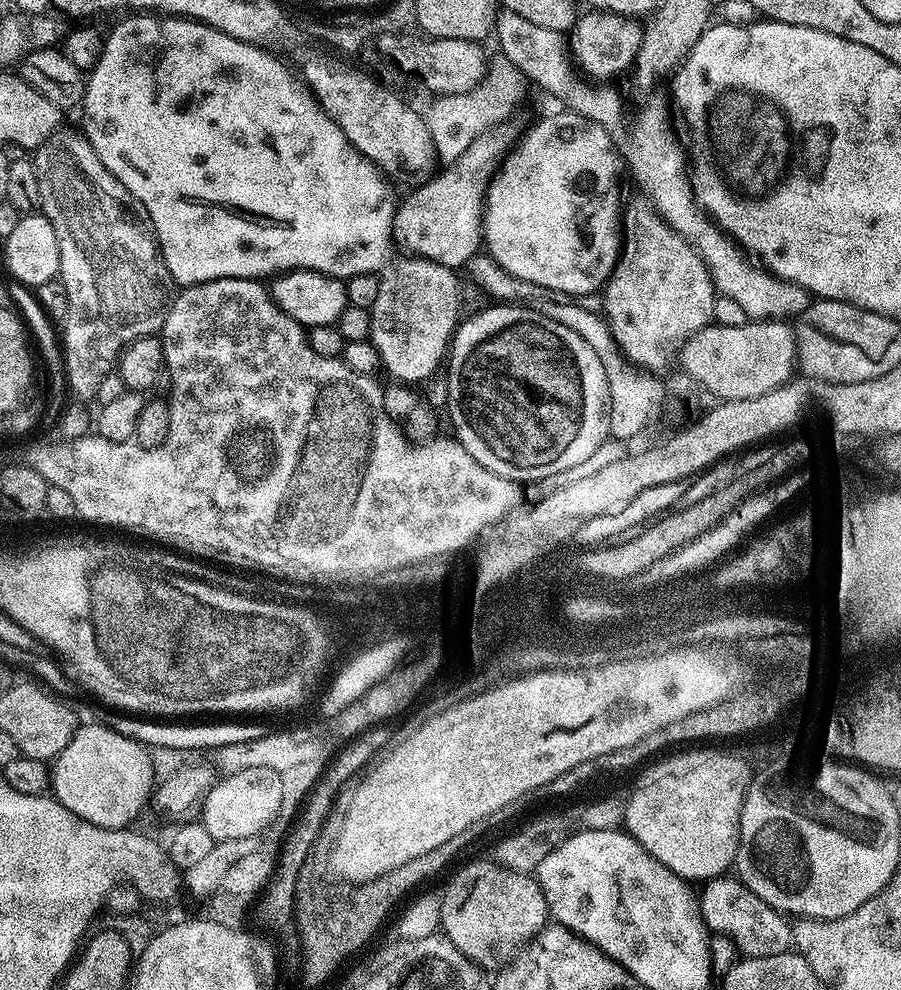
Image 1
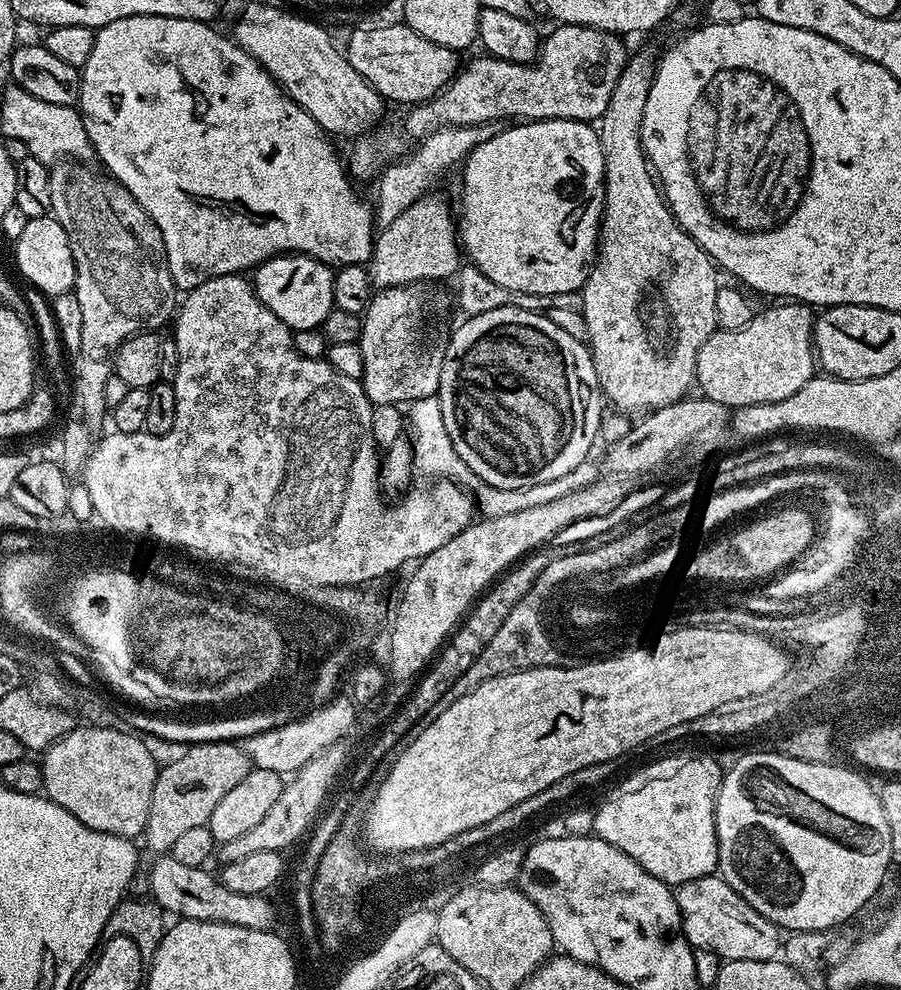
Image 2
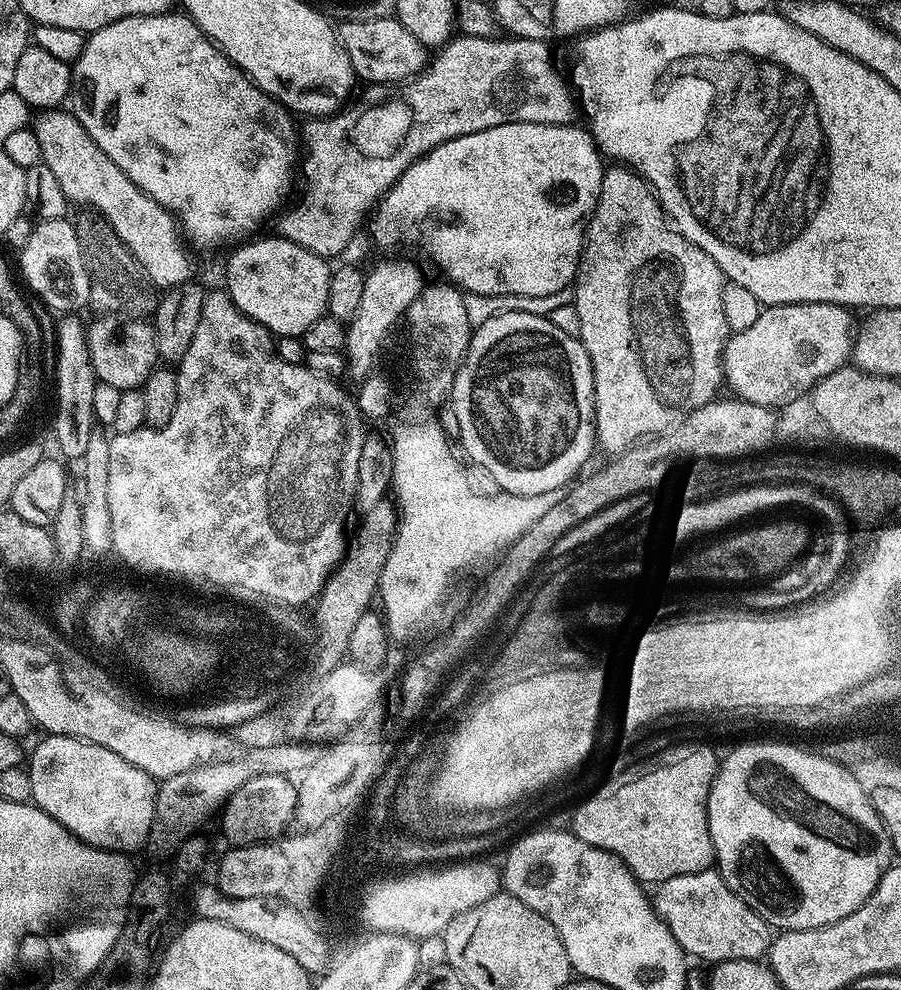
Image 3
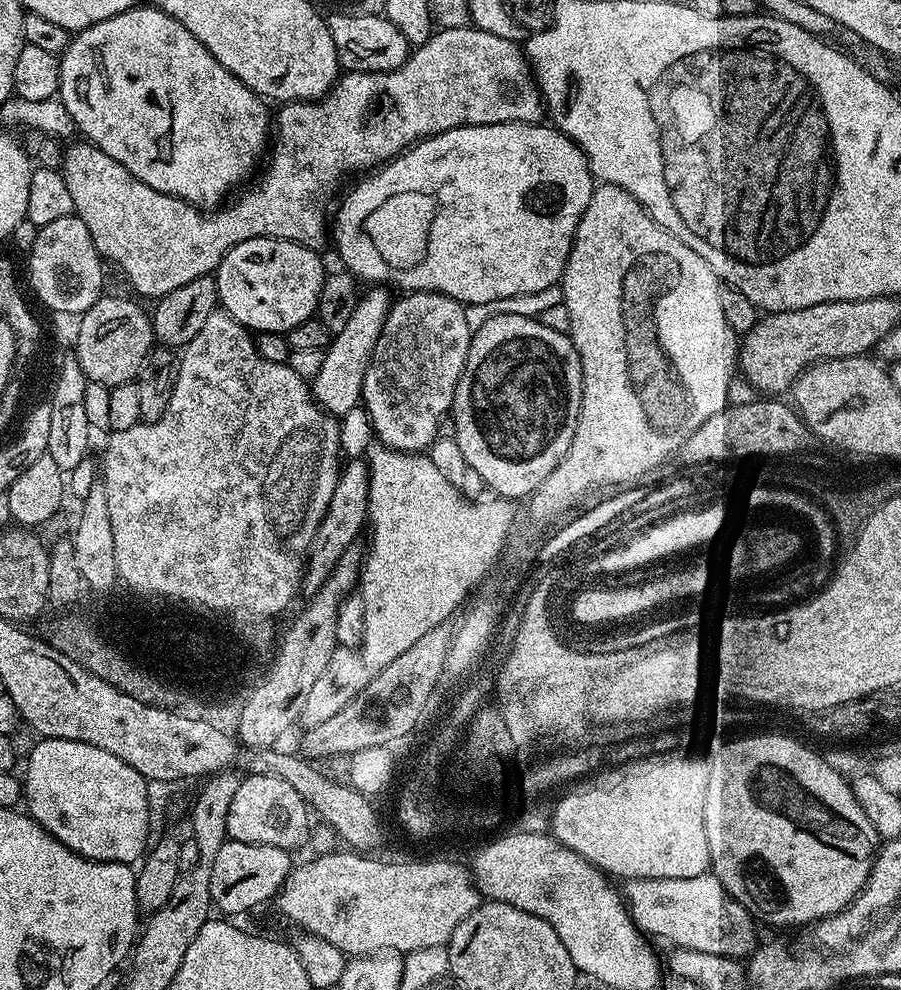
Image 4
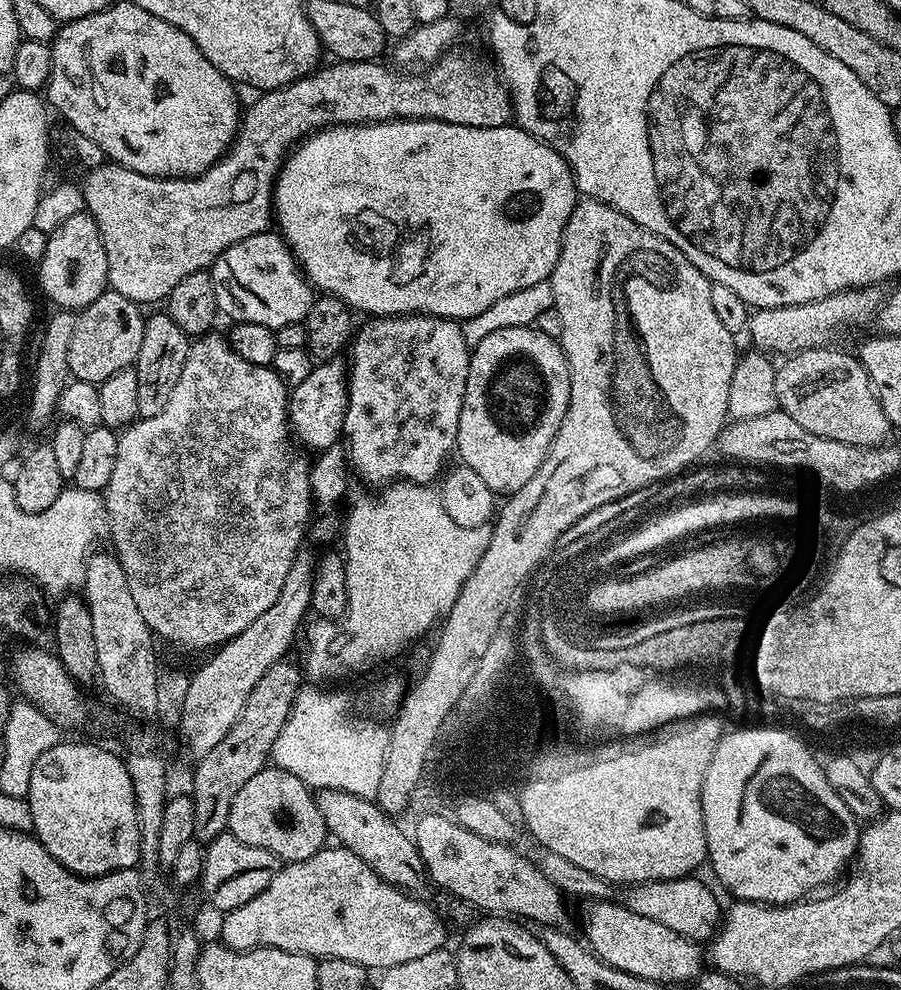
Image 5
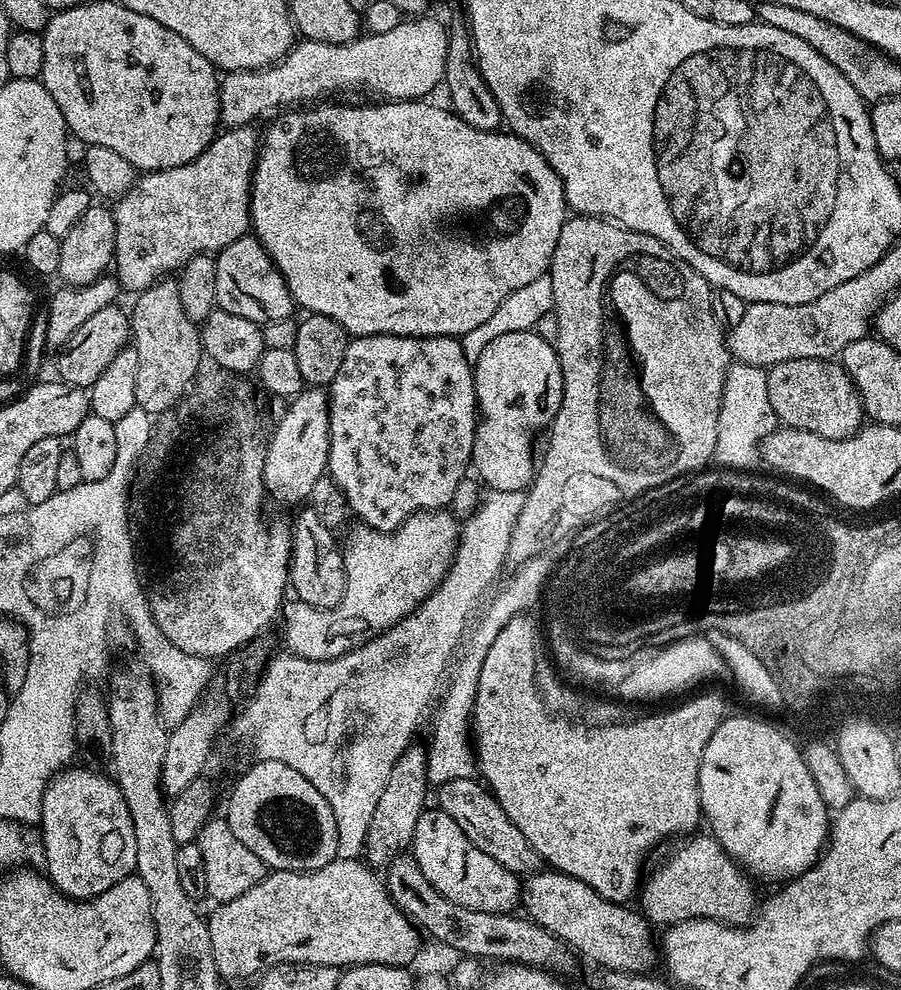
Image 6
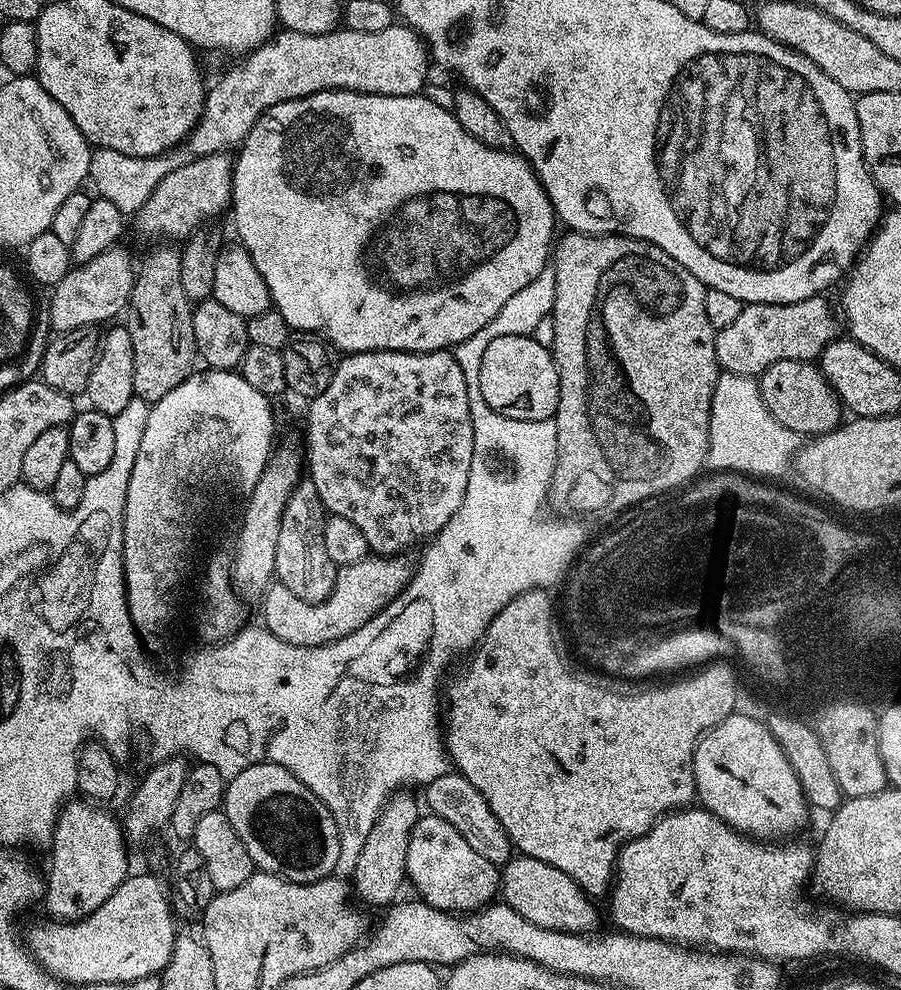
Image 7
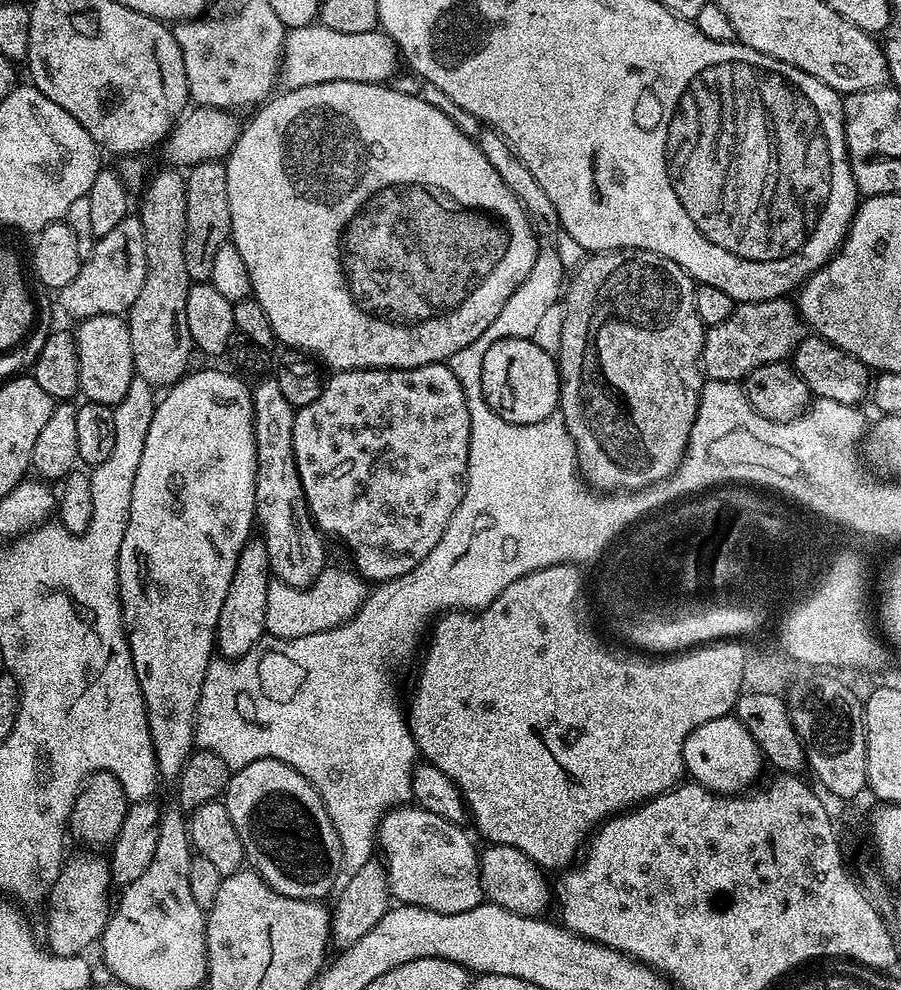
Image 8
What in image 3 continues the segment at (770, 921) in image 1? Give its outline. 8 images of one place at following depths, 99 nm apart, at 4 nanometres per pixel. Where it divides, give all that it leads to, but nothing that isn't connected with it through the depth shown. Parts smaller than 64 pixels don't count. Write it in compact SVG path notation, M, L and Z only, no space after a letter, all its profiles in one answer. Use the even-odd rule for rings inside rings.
M719 871L682 874L662 881L654 888L654 907L689 957L697 956L711 962L760 960L772 947L773 929L726 886Z

